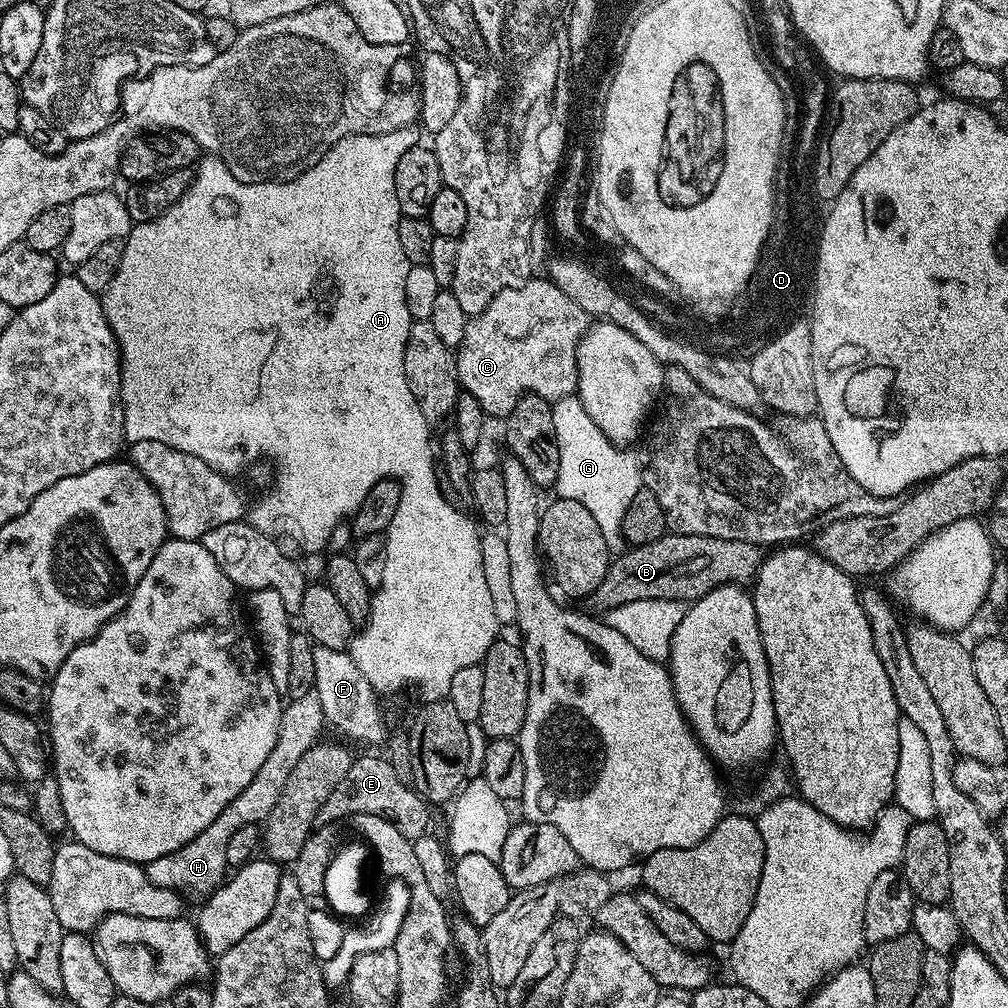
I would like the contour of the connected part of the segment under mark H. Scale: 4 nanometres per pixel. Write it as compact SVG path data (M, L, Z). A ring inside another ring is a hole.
M315 694L297 700L289 699L284 704L282 722L278 726L278 742L274 742L274 750L270 750L266 762L262 762L262 770L258 770L254 782L250 782L250 786L246 786L246 790L242 790L242 794L238 794L238 798L234 798L234 802L230 802L230 806L226 806L226 810L222 810L222 814L218 814L218 818L214 818L214 822L210 822L210 826L206 826L202 834L198 834L198 838L186 842L186 846L170 854L162 854L162 858L154 858L154 862L147 864L146 871L150 882L154 882L154 886L175 888L181 894L193 892L199 898L211 896L224 883L230 872L230 838L234 838L234 834L238 834L242 826L259 825L267 820L270 810L274 810L274 802L278 802L282 794L282 786L286 786L286 778L290 778L290 773L301 760L302 754L306 754L306 750L313 748L321 739L320 731L323 728L326 728L326 721L322 702Z

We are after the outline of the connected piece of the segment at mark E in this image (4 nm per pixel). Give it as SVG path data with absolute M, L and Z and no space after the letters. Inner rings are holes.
M360 756L353 759L350 770L346 770L346 778L338 782L338 786L322 802L320 820L340 820L358 814L378 814L386 818L407 840L417 840L429 835L428 811L430 805L407 779L400 777L400 772L388 760L380 756Z

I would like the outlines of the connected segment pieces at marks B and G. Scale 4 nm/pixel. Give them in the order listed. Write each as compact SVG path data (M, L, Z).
M665 534L658 542L638 544L627 550L609 563L606 578L602 578L598 590L586 597L593 613L612 614L618 606L626 606L626 602L639 604L642 600L691 602L723 584L748 586L755 581L766 557L758 544L675 534Z
M573 394L555 401L552 404L554 430L558 442L558 476L554 492L559 499L582 502L590 514L594 514L594 522L609 538L621 535L624 526L626 506L634 502L634 494L642 486L642 472L638 460L631 456L631 451L617 446L609 440L602 430L586 414L579 395Z

